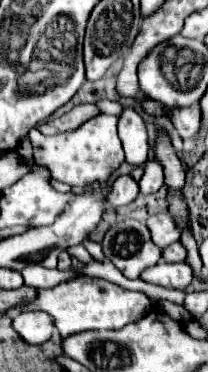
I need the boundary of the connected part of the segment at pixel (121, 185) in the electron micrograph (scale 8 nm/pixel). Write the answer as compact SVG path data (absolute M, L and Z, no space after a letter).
M120 175L114 183L112 183L112 191L108 195L108 203L114 207L120 205L128 205L132 203L140 193L138 181L134 181L130 175Z

